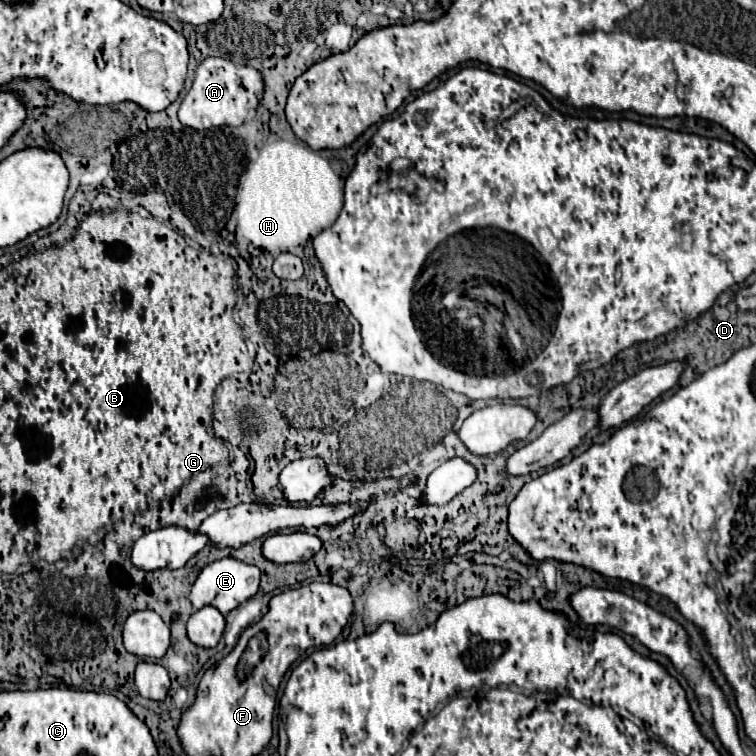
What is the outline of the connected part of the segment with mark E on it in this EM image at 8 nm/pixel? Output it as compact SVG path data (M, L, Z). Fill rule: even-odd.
M227 556L227 558L221 558L221 560L207 564L199 572L199 576L191 588L191 602L195 608L203 608L203 606L211 604L211 606L219 608L219 612L227 614L233 608L237 608L241 602L249 600L257 590L259 590L259 568Z

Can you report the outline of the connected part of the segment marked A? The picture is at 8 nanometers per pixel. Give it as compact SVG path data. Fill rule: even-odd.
M205 58L195 74L193 86L179 108L183 126L207 130L215 126L241 126L251 110L263 100L263 76L251 66L237 66L225 58Z

